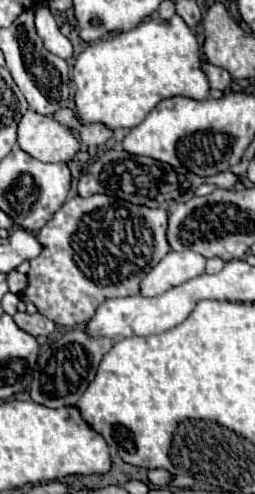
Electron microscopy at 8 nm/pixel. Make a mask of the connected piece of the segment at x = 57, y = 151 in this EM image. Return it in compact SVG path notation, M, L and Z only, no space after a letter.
M31 108L19 122L17 144L41 162L69 162L79 150L77 138L65 126Z

